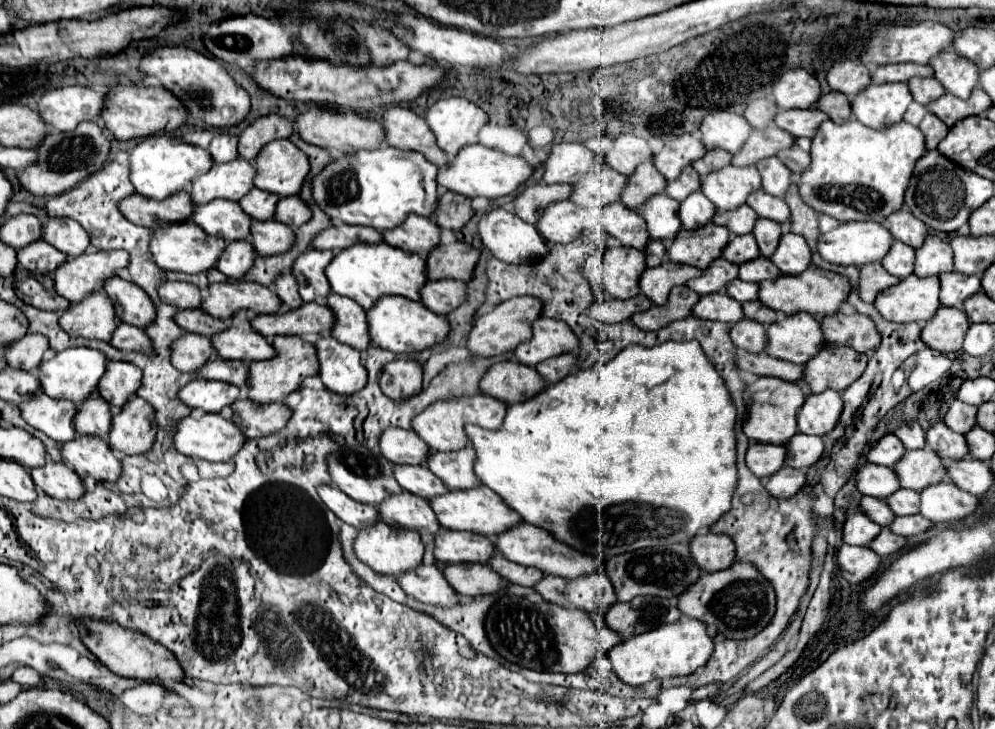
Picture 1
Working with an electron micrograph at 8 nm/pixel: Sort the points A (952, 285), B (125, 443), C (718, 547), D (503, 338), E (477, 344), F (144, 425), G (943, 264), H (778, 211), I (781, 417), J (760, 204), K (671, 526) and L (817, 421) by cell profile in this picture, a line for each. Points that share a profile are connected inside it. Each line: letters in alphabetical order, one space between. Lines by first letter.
A
B F
C
D E
G
H J
I
K
L

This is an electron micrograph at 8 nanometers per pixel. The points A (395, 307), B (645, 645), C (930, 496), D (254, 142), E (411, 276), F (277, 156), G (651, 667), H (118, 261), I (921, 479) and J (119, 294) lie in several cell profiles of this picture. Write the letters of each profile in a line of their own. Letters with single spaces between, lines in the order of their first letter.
A
B G
C
D
E
F
H
I
J

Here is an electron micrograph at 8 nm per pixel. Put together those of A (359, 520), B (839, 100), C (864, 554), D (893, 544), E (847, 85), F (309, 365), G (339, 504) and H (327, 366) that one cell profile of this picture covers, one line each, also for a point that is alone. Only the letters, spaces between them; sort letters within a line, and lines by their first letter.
A G
B
C
D
E
F
H

